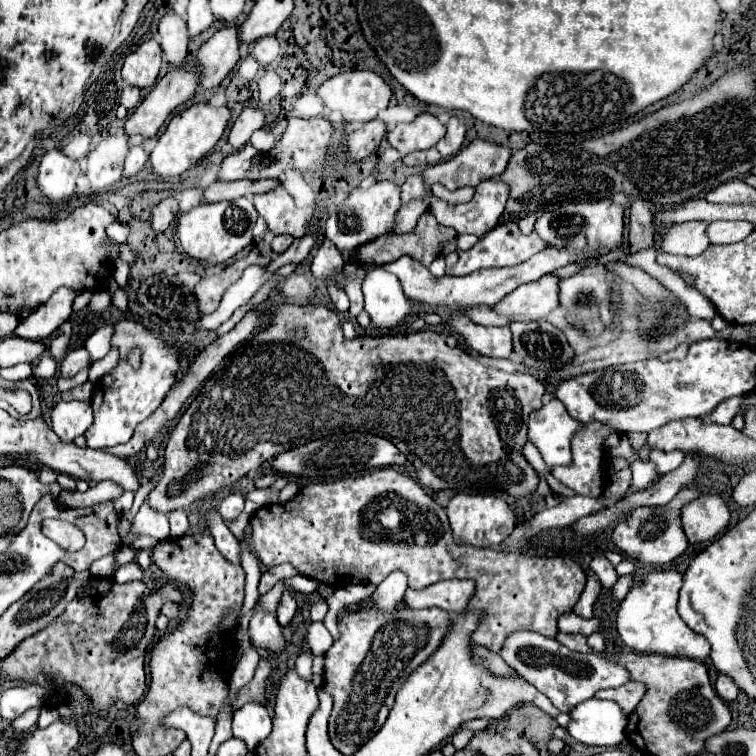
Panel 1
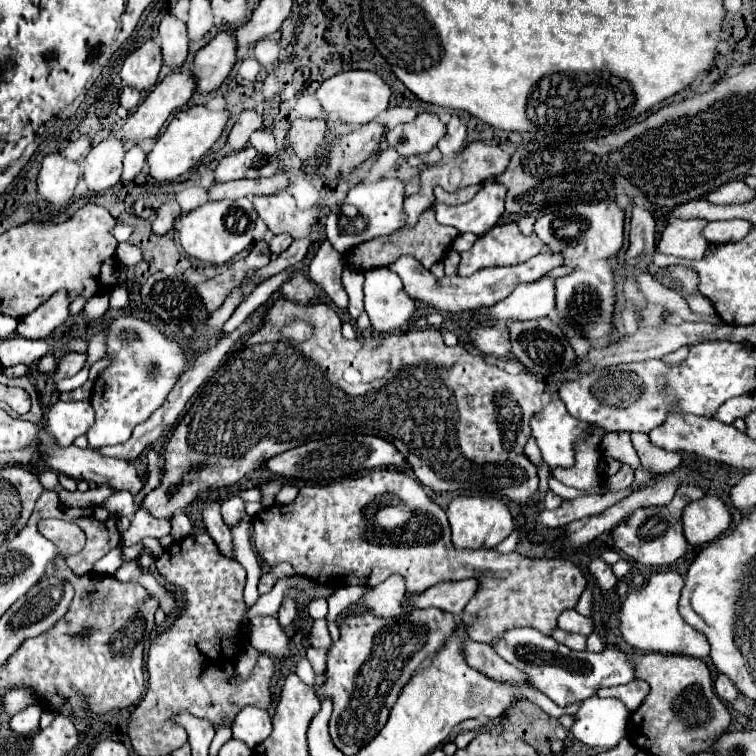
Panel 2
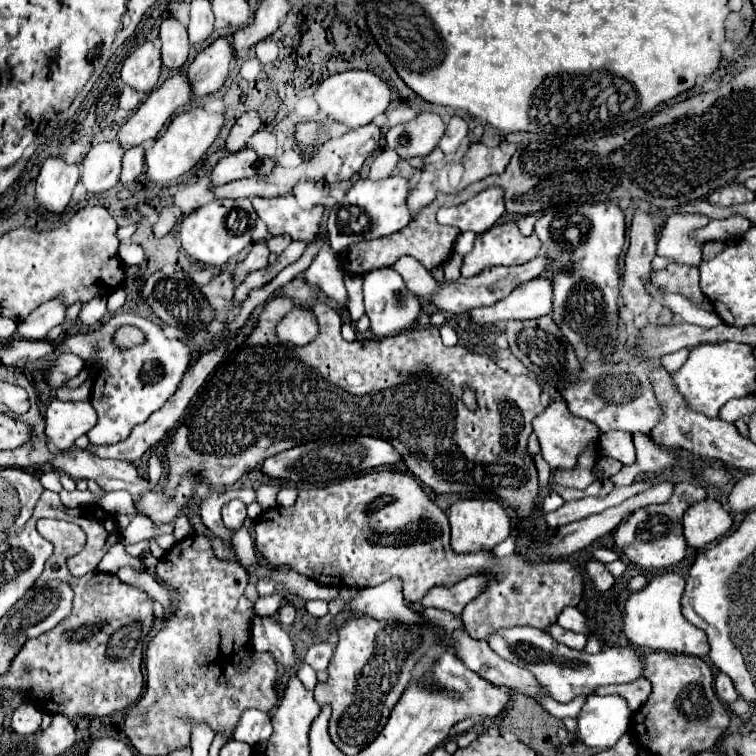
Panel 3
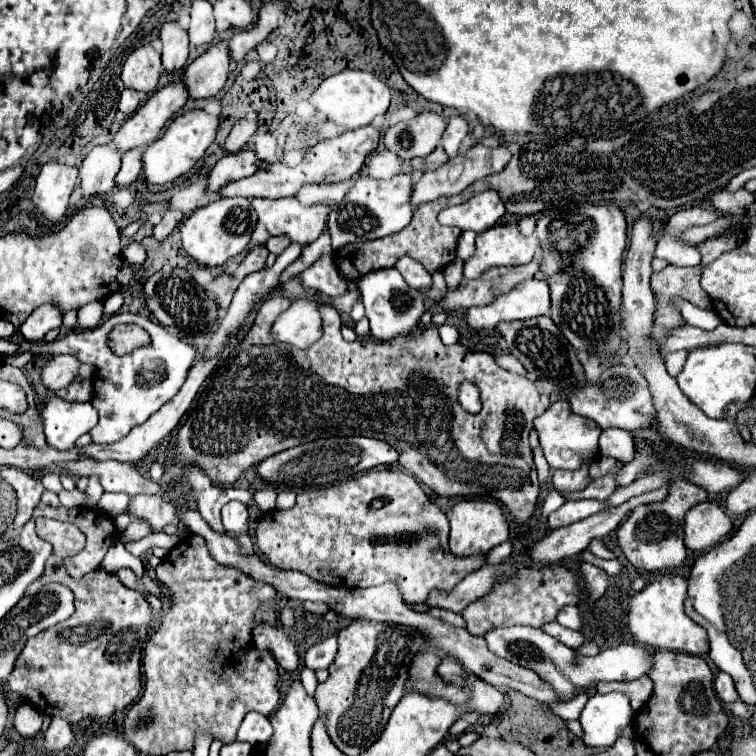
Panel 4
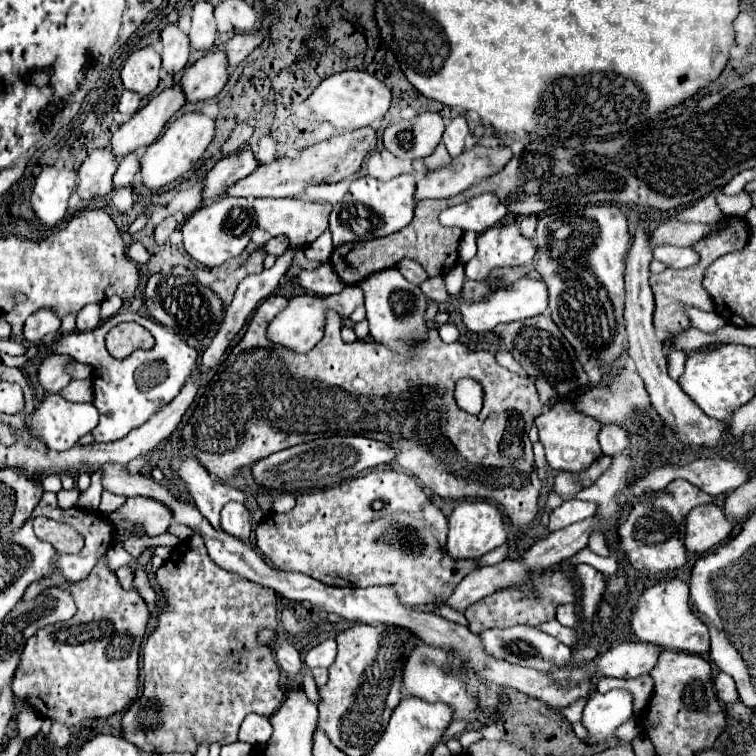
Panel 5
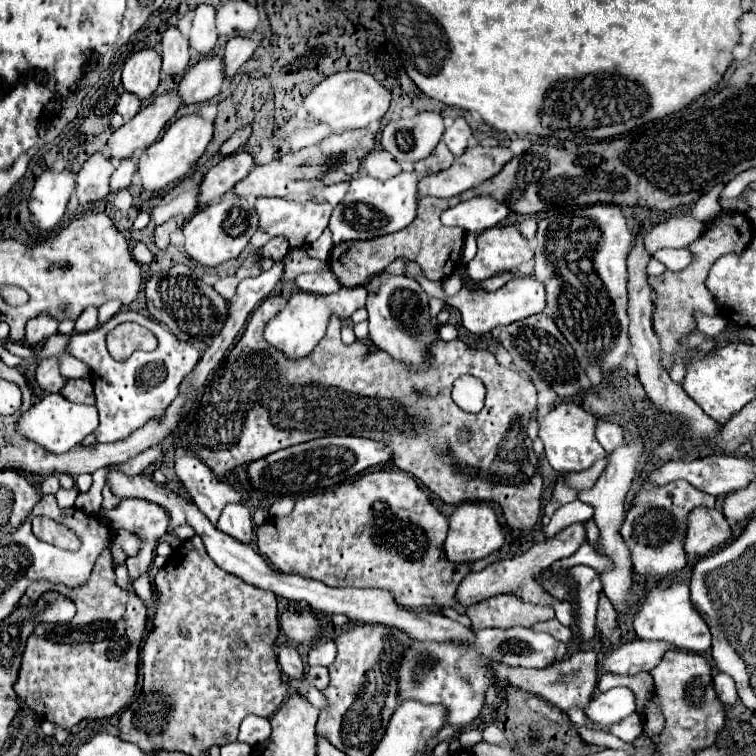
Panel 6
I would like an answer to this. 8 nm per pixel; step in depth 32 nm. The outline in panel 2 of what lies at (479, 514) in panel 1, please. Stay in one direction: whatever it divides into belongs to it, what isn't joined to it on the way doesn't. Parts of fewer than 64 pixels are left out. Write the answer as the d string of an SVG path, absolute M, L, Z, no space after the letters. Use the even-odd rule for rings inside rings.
M458 496L450 502L448 520L452 526L452 544L458 550L478 550L478 548L494 548L514 530L514 520L506 508L496 498L476 498L476 496Z

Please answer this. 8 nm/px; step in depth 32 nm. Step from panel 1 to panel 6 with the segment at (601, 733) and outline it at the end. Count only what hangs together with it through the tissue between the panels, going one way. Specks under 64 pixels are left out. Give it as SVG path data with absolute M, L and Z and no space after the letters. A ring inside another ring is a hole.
M624 686L596 694L592 704L586 708L586 716L596 724L596 730L604 730L632 712L636 712L636 696Z

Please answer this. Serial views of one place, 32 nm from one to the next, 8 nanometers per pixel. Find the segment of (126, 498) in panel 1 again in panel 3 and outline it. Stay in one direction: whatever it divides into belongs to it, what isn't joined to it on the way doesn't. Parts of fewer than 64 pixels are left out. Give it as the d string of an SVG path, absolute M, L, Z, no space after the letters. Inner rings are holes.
M126 491L106 493L99 501L98 506L112 516L131 516L136 513L132 496Z

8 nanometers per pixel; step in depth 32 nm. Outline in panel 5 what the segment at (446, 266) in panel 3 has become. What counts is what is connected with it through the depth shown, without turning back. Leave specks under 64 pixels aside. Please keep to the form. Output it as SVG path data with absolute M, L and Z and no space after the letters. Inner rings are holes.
M461 261L456 263L445 275L444 282L449 295L457 294L463 287L465 281L464 264Z

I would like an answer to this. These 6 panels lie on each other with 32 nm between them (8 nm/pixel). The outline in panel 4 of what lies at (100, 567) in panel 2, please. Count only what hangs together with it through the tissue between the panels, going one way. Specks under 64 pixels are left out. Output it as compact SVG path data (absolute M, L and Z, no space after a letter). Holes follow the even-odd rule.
M122 542L114 543L105 554L100 566L107 572L116 573L121 567L131 568L140 579L145 574L145 565L140 558L132 556Z

